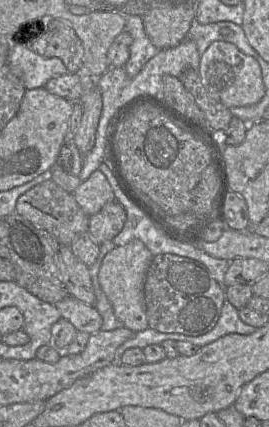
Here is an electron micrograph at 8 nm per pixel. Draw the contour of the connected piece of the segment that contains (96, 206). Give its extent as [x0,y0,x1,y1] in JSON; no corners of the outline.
[73,169,115,216]

